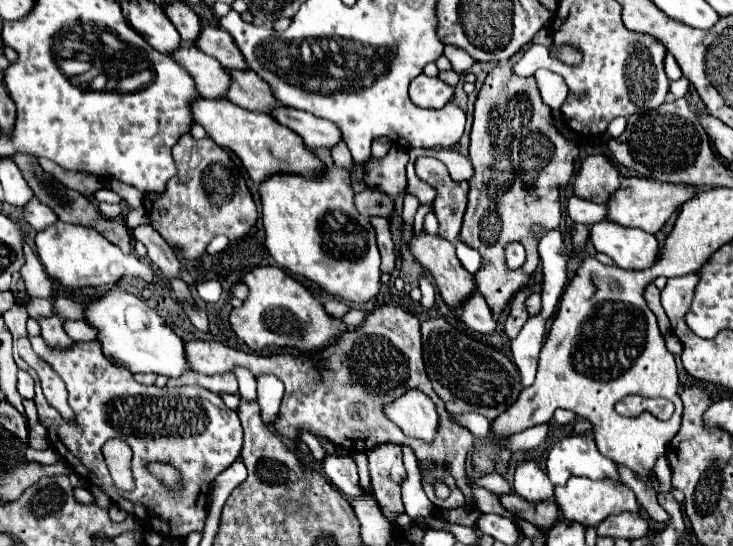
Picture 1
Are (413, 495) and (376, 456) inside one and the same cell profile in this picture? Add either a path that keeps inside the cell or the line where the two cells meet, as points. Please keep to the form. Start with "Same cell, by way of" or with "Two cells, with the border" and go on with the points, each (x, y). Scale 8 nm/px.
Two cells, with the border (394, 523), (398, 516), (406, 512), (404, 501), (402, 500), (402, 484), (404, 483), (404, 480), (407, 478), (407, 470), (402, 460), (402, 445)

